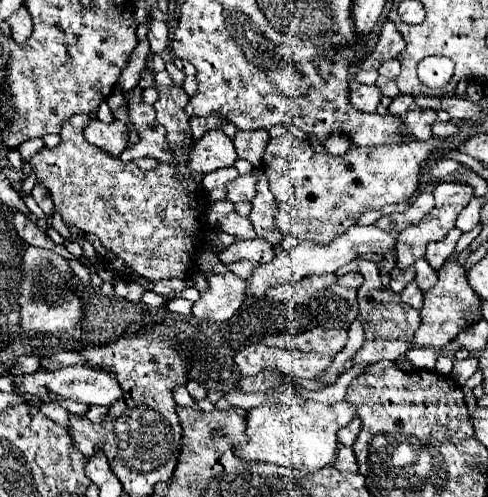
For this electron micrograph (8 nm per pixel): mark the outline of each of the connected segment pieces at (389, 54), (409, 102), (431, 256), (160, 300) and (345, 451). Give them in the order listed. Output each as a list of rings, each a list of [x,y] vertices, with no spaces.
[[[386,19],[374,51],[370,55],[366,55],[360,69],[364,69],[364,71],[378,69],[386,59],[394,59],[404,47],[406,47],[406,43],[404,43],[402,33],[396,29],[396,25],[390,19]]]
[[[398,95],[398,97],[390,103],[390,107],[388,107],[388,111],[390,111],[392,115],[402,115],[402,113],[406,113],[406,111],[410,111],[410,109],[418,109],[418,103],[414,101],[412,95]]]
[[[454,227],[442,241],[436,241],[436,243],[430,243],[430,245],[428,245],[428,251],[426,251],[424,259],[430,263],[430,267],[438,269],[438,267],[442,267],[442,263],[444,263],[446,259],[450,259],[450,255],[454,253],[456,243],[458,243],[458,239],[460,239],[460,235],[462,235],[462,231]]]
[[[146,291],[146,293],[142,295],[142,301],[144,301],[148,307],[156,307],[156,309],[160,309],[160,307],[164,307],[164,305],[168,303],[166,297],[162,297],[162,295],[154,293],[154,291]]]
[[[340,447],[338,459],[336,459],[334,465],[336,465],[340,471],[352,471],[352,473],[356,473],[356,471],[358,471],[358,461],[356,461],[354,449],[352,449],[352,447]]]

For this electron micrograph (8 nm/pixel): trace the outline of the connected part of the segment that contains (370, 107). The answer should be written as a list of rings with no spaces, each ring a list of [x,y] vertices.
[[[358,85],[350,91],[352,107],[364,113],[374,113],[376,107],[380,105],[380,99],[382,99],[382,93],[376,85]]]

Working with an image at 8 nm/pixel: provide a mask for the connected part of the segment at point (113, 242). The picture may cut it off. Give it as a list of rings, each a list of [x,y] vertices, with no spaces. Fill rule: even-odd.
[[[168,61],[168,73],[172,77],[172,85],[154,85],[158,91],[154,109],[158,123],[166,129],[168,151],[174,155],[172,163],[158,161],[156,169],[144,171],[132,161],[116,161],[116,157],[84,139],[82,131],[92,119],[84,113],[72,115],[62,125],[60,145],[38,151],[30,161],[36,169],[36,179],[50,191],[54,209],[62,215],[64,223],[98,235],[106,249],[114,251],[138,275],[150,281],[170,277],[188,279],[196,265],[198,251],[214,233],[206,221],[210,199],[206,199],[202,189],[184,189],[186,181],[202,187],[204,179],[202,173],[190,171],[188,167],[194,139],[188,117],[184,115],[188,95],[184,93],[182,83],[186,75],[172,61]]]

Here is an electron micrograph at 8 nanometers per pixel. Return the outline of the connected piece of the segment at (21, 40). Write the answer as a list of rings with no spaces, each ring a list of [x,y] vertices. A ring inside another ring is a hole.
[[[20,7],[20,9],[8,19],[8,23],[10,23],[12,37],[16,39],[16,43],[18,43],[18,45],[24,45],[26,39],[30,37],[30,33],[32,33],[32,19],[30,19],[26,7]]]

